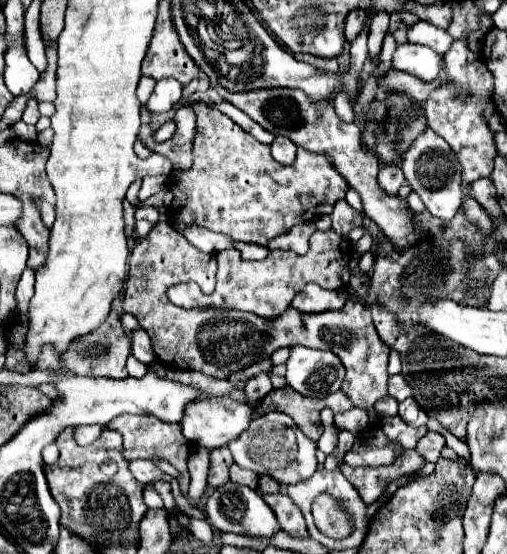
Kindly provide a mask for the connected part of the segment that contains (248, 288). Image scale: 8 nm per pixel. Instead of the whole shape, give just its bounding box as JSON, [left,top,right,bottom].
[166,230,354,318]

